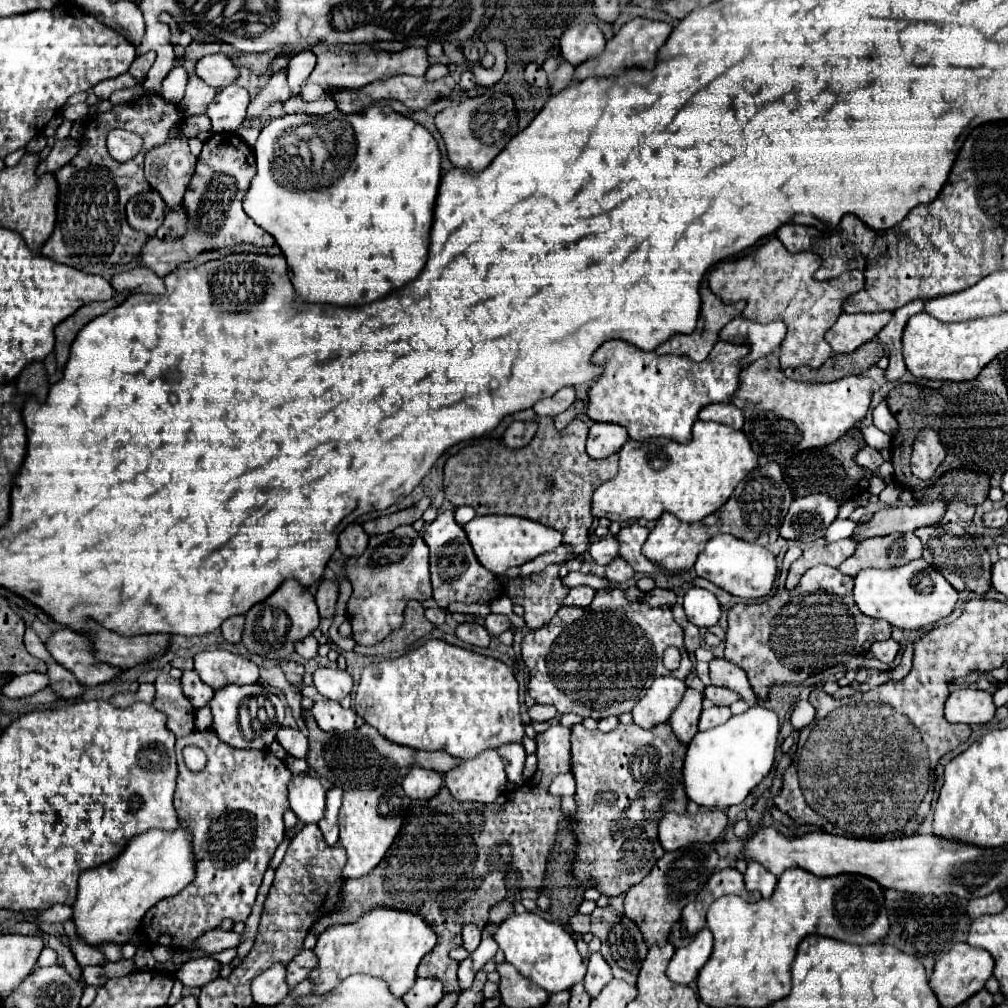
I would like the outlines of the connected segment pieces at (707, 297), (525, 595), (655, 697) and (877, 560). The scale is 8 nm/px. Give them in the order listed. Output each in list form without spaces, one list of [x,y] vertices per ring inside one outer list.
[[[706,284],[700,288],[702,296],[702,308],[698,326],[692,334],[676,334],[668,342],[656,348],[656,354],[676,354],[676,356],[688,356],[694,362],[702,362],[712,346],[718,342],[718,332],[736,316],[740,316],[740,310],[746,306],[744,302],[736,304],[724,304],[720,298],[716,298]]]
[[[550,564],[544,572],[508,578],[506,596],[524,606],[524,622],[530,630],[538,630],[558,612],[562,598],[570,592],[558,574],[560,564]]]
[[[674,676],[656,678],[646,696],[634,706],[632,720],[644,730],[650,730],[670,718],[684,696],[686,684]]]
[[[914,532],[890,534],[882,538],[870,538],[856,546],[854,556],[850,556],[840,572],[856,576],[862,568],[894,568],[916,558],[922,558],[922,542]]]

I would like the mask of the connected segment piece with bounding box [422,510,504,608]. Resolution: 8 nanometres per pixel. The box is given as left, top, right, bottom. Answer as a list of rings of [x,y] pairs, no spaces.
[[[450,510],[438,514],[438,518],[426,526],[422,538],[430,548],[430,580],[434,600],[438,602],[440,608],[448,608],[448,604],[452,602],[466,602],[466,604],[492,602],[504,594],[500,576],[492,574],[478,562],[464,534],[464,528],[454,520],[454,514]]]

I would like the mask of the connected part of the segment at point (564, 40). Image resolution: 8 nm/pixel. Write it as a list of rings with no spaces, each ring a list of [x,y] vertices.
[[[576,24],[570,26],[560,38],[560,52],[572,66],[586,62],[600,54],[606,46],[606,40],[596,24]]]

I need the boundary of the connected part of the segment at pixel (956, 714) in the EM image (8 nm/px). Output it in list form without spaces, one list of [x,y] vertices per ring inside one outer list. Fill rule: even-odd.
[[[958,688],[946,700],[944,716],[952,724],[986,724],[992,720],[994,712],[996,708],[988,692]]]

